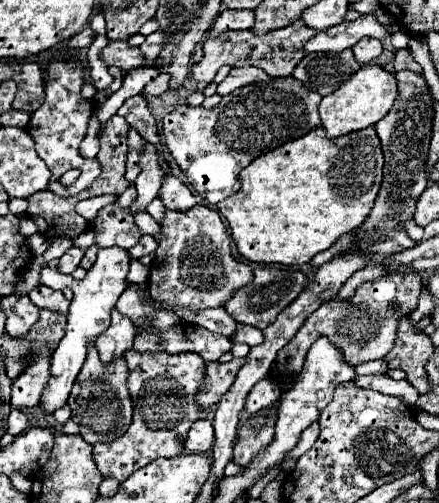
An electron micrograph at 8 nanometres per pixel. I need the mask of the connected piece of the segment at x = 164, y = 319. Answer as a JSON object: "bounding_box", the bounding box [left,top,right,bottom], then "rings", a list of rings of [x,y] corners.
{"bounding_box":[115,285,181,351],"rings":[[[129,285],[119,297],[115,309],[127,315],[139,329],[135,335],[137,351],[165,351],[161,335],[181,323],[181,317],[175,311],[155,309],[155,301],[145,295],[145,285]]]}

